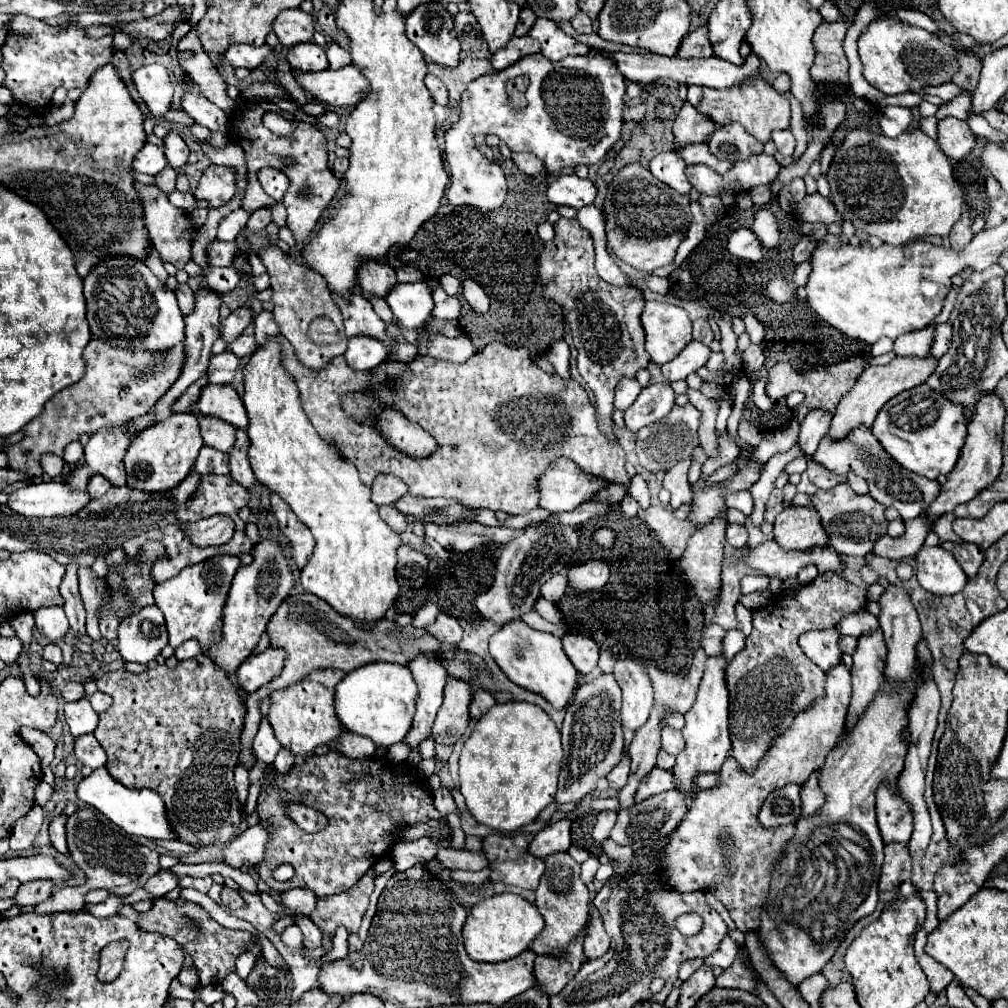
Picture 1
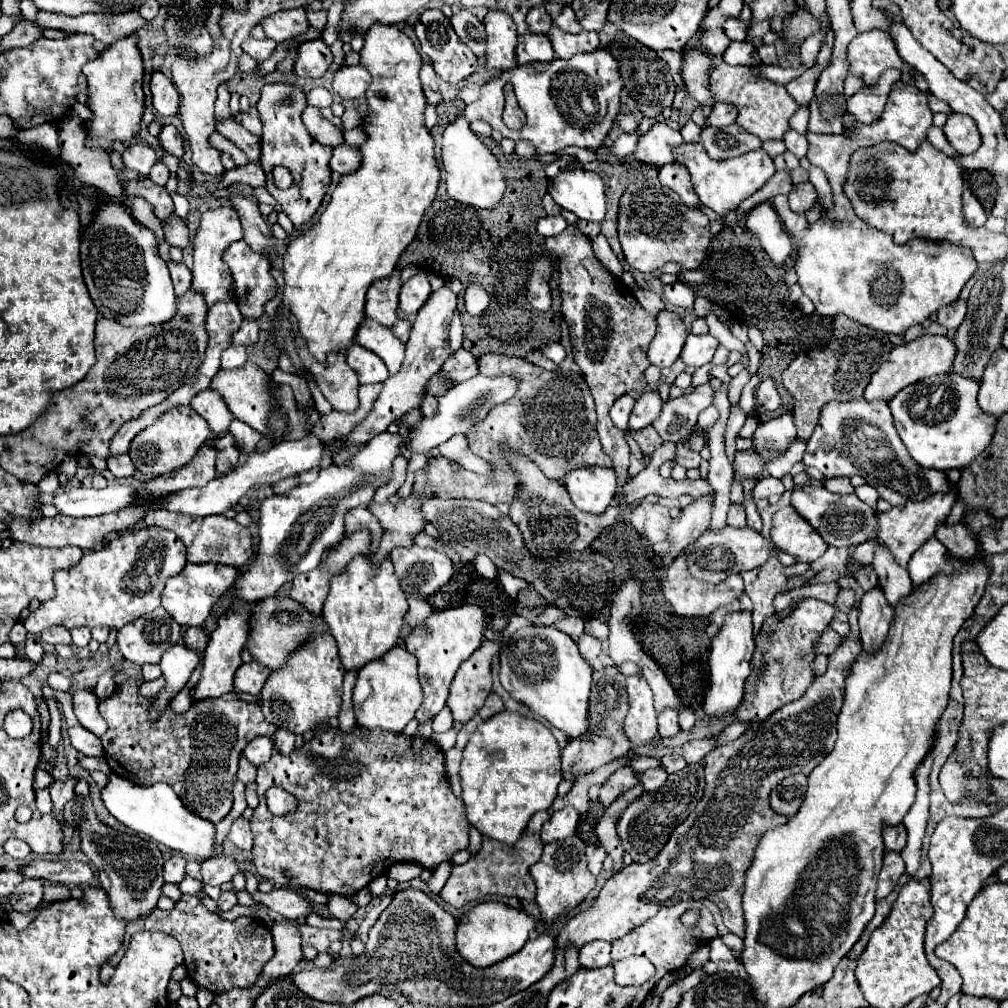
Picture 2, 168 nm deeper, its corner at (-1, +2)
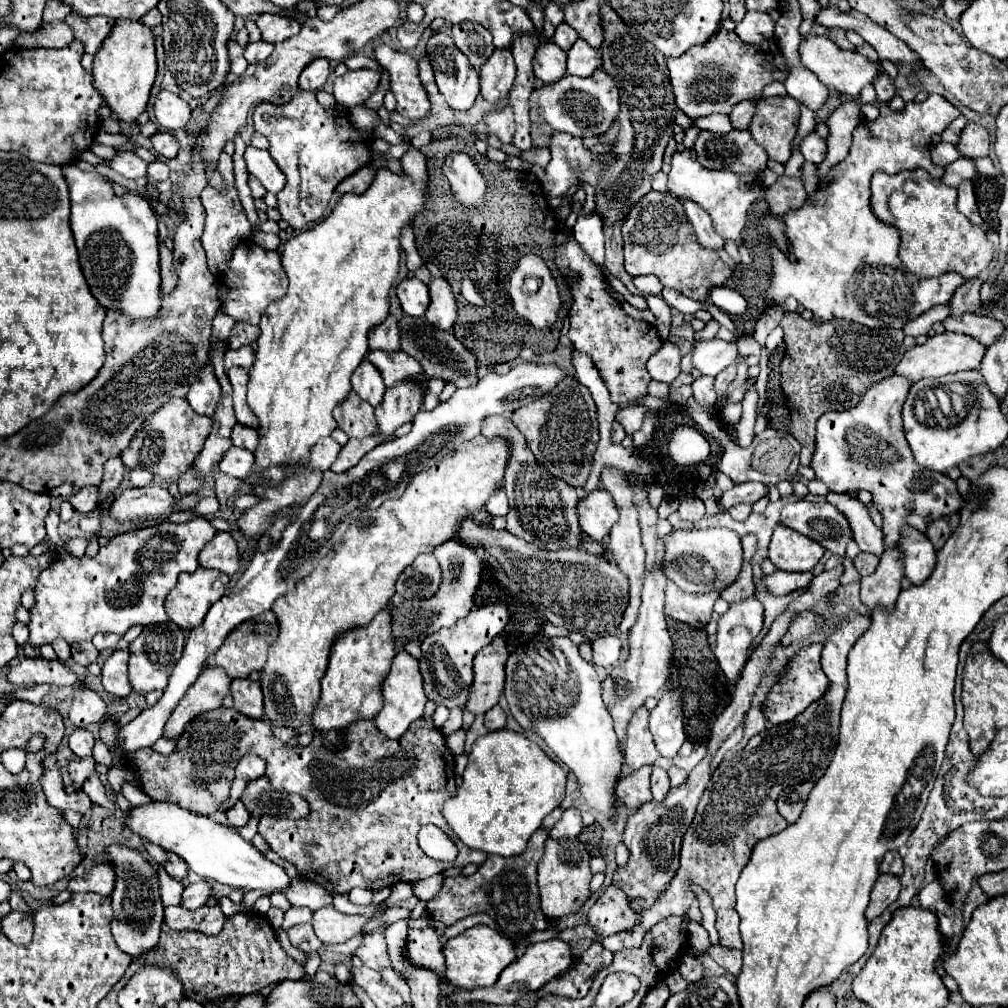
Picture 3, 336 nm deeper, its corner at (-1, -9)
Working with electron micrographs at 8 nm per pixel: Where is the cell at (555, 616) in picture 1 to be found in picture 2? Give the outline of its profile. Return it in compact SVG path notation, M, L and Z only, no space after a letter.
M567 617L567 619L559 621L559 623L555 623L555 627L567 631L571 637L579 637L579 635L585 633L585 625L583 625L583 621L581 621L581 619L575 619L575 617Z

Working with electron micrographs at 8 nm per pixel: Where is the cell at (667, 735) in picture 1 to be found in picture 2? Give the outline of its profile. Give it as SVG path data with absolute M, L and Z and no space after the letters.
M675 709L659 711L657 721L659 721L659 737L673 737L679 733L679 721Z

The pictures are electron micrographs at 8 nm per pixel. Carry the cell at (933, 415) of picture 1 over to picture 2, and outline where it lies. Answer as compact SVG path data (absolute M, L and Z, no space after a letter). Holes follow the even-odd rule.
M943 373L943 375L933 375L913 385L907 385L891 399L889 405L895 419L895 429L901 441L905 443L909 455L919 465L941 469L941 471L963 469L983 449L987 449L987 445L991 443L991 437L995 435L997 419L991 417L989 413L983 413L983 409L979 409L977 391L979 391L979 383L973 377L959 377L957 373ZM943 383L951 387L951 391L955 393L955 399L941 399L939 407L931 407L929 405L931 389Z

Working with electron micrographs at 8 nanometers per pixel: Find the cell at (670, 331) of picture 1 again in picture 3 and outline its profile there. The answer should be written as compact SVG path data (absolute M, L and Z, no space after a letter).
M663 340L663 346L649 358L647 372L653 380L671 384L679 376L681 364L681 350L671 340Z

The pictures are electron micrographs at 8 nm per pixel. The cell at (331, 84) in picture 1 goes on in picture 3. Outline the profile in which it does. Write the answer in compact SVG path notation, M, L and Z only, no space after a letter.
M361 68L355 72L347 72L345 76L335 78L333 82L333 96L339 104L353 108L361 106L377 88L379 74L369 68Z

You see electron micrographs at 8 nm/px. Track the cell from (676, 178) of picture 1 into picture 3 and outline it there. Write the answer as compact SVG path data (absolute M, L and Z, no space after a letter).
M681 198L681 204L683 204L683 208L685 208L685 214L687 214L689 222L693 224L693 230L695 230L695 234L697 234L699 244L703 244L705 248L719 250L719 248L723 246L723 238L713 230L709 214L707 214L699 204L695 204L695 202L691 202L691 200Z

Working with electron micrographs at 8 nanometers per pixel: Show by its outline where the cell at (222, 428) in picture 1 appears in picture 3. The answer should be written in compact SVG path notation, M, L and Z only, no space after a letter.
M207 364L207 368L199 374L199 380L191 386L191 392L187 394L187 402L197 414L213 418L219 402L219 394L221 394L219 382L215 380L211 364Z

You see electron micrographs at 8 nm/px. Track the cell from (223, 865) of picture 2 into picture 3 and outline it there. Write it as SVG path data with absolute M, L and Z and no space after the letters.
M201 880L197 884L189 884L183 892L183 908L195 910L207 902L207 896L211 896L211 886L207 880Z

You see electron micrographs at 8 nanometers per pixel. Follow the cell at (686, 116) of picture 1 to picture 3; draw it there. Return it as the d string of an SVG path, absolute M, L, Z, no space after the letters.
M745 100L745 102L735 104L735 108L733 108L731 114L729 114L733 128L735 128L735 130L745 130L745 128L749 126L753 114L755 114L755 108L753 108L753 102L751 102L751 100Z

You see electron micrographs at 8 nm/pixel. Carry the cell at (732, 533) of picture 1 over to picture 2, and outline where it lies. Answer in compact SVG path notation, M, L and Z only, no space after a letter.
M731 505L729 507L729 517L727 517L727 525L733 527L745 527L745 507L743 505Z

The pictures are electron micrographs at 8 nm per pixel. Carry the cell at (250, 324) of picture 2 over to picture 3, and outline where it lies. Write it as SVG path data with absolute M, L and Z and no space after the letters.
M235 324L235 332L231 334L229 340L229 348L231 350L239 350L241 346L253 346L255 340L259 336L259 328L257 326L249 326L249 324Z

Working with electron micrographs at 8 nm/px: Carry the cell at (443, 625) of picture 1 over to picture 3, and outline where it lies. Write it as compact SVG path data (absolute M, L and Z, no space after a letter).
M487 604L473 612L469 612L465 618L461 618L451 628L441 628L421 642L423 656L419 658L421 674L423 674L423 690L427 698L435 704L455 708L463 706L467 702L467 690L471 686L471 668L473 668L473 656L487 646L509 622L509 612L503 604Z

